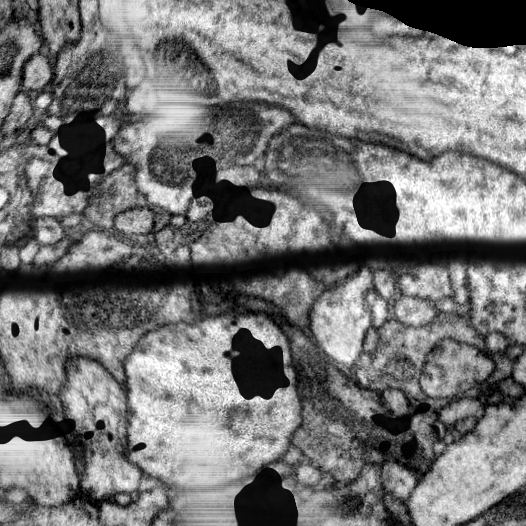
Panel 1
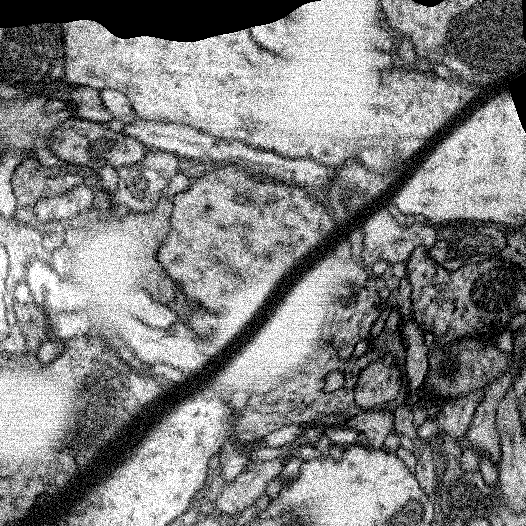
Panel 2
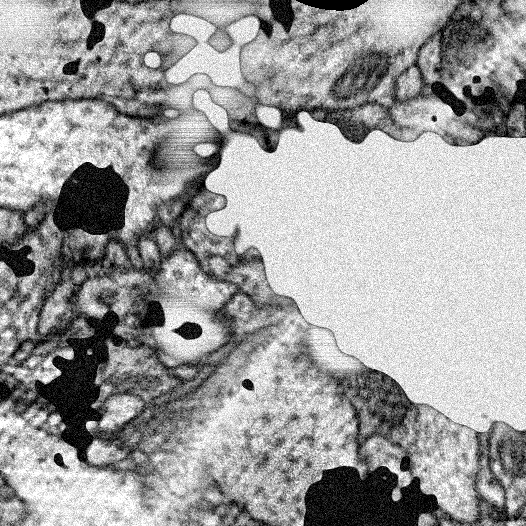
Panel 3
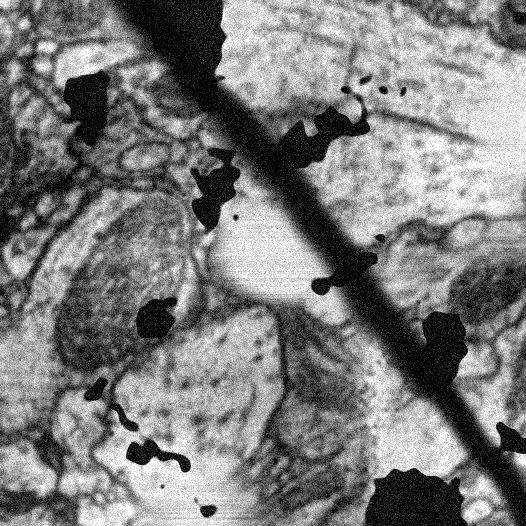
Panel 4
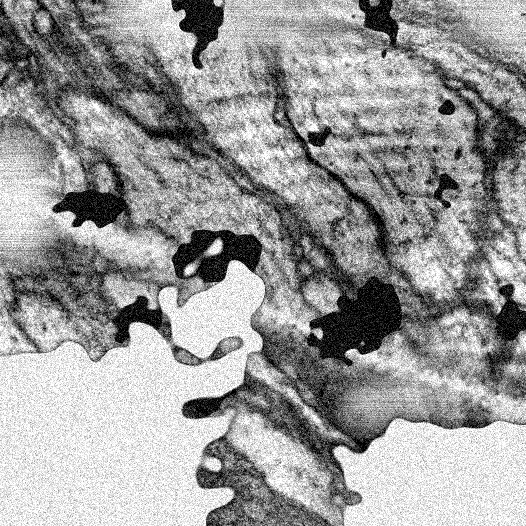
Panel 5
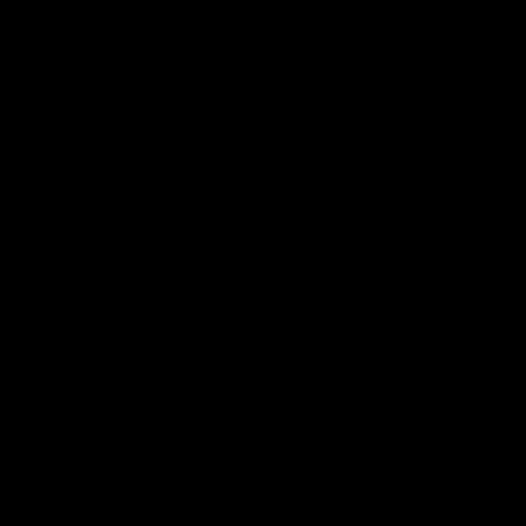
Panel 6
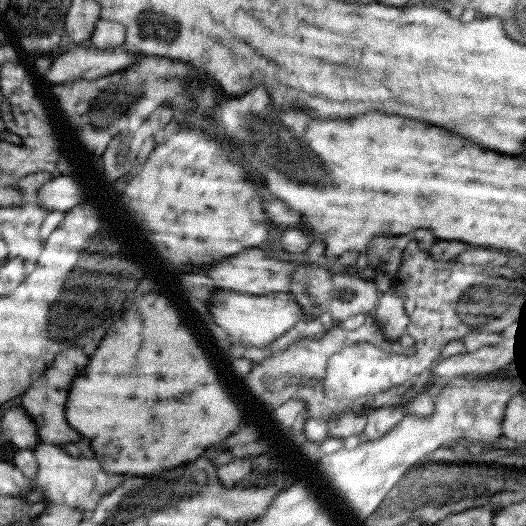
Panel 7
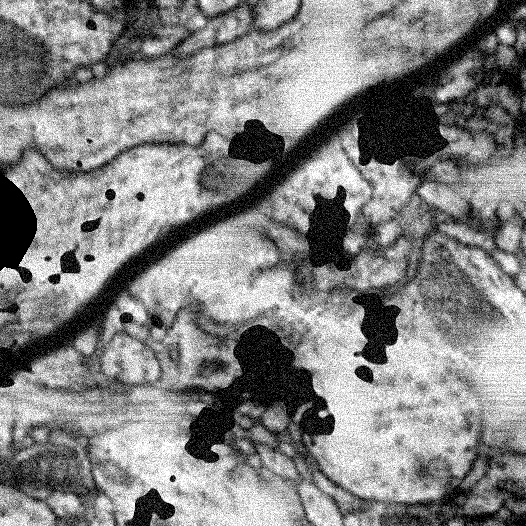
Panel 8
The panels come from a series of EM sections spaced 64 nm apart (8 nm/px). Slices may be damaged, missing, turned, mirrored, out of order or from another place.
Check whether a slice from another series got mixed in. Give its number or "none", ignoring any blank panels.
5

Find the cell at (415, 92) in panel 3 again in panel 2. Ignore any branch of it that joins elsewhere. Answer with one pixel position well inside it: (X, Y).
(116, 104)

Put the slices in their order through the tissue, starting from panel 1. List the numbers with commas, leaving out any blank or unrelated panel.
1, 4, 3, 7, 8, 2

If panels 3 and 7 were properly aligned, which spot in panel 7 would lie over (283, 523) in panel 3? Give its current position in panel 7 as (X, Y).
(161, 460)

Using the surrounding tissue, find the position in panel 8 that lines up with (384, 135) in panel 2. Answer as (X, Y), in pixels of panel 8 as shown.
(179, 123)

